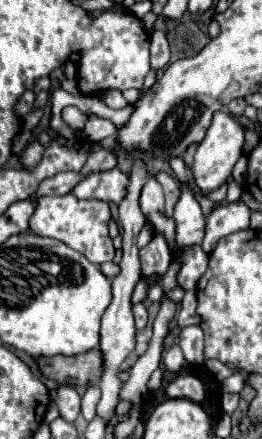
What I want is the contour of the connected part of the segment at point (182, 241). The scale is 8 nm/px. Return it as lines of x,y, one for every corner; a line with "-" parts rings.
182,184
182,196
174,208
176,220
176,242
178,246
200,244
204,238
204,216
194,198
194,192

